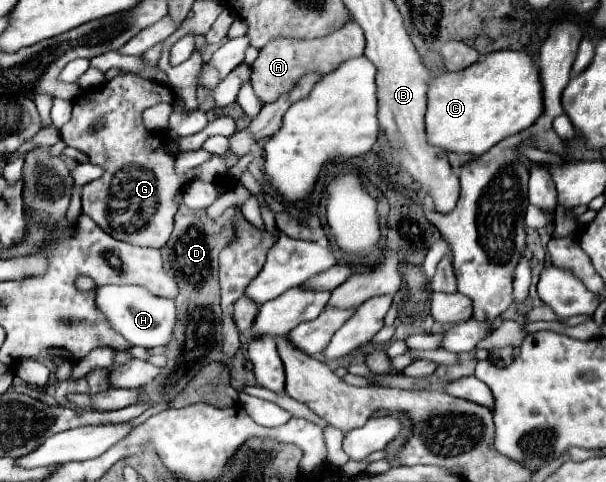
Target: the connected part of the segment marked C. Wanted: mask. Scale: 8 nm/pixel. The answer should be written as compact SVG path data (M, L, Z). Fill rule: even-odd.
M496 51L480 57L470 69L440 73L428 81L426 137L430 145L458 155L480 157L504 137L520 133L542 113L538 71L524 51Z

